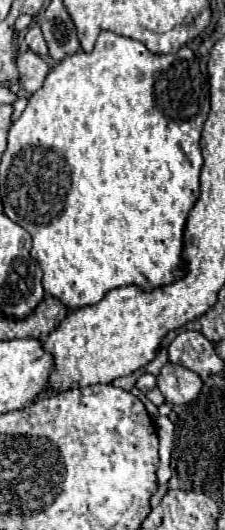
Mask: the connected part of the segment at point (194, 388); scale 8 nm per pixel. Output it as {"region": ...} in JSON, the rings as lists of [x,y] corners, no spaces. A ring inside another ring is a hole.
{"region":[[[169,362],[157,378],[157,388],[169,404],[189,404],[201,394],[203,382],[193,370]]]}

